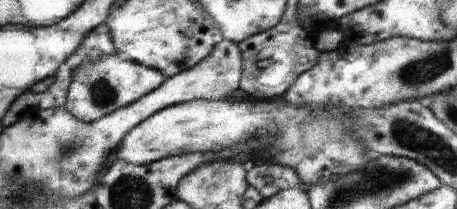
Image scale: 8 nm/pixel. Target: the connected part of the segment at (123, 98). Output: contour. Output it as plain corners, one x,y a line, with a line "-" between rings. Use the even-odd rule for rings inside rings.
117,54
90,61
80,65
73,72
73,82
70,83
68,90
68,102
64,107
78,120
91,123
119,108
136,103
149,92
156,91
165,82
165,77
158,69
127,61

